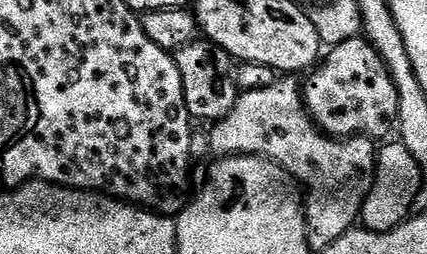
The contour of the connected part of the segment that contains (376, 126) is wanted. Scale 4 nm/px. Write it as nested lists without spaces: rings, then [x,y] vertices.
[[[352,37],[341,41],[341,45],[330,48],[322,62],[307,77],[307,84],[304,82],[301,87],[303,102],[320,131],[332,137],[376,137],[375,135],[387,135],[390,131],[392,134],[399,118],[397,89],[393,85],[393,77],[389,77],[389,69],[381,53],[373,49],[366,37]]]

